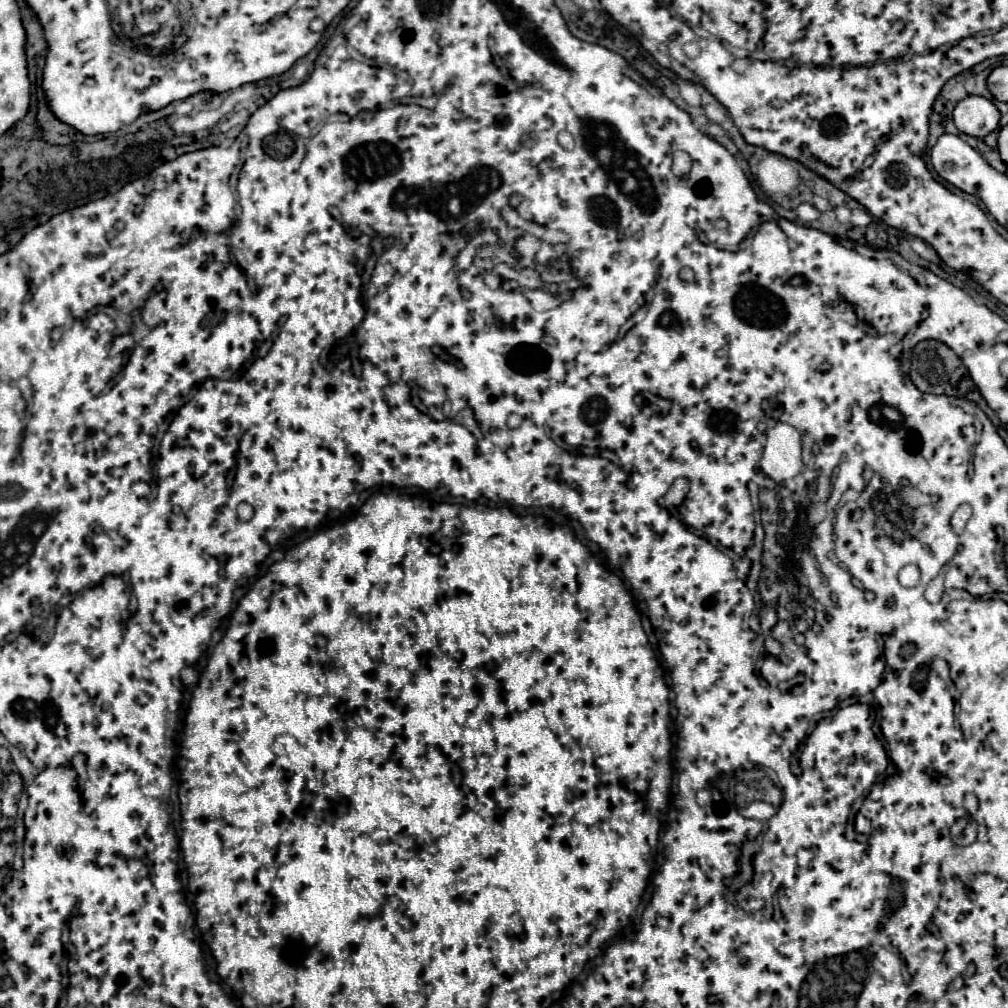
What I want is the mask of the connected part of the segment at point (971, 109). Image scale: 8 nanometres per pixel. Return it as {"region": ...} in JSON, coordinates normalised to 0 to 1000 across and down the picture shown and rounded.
{"region":[[[957,96],[945,110],[945,120],[953,132],[963,136],[977,136],[991,126],[993,112],[989,104],[977,96]]]}

